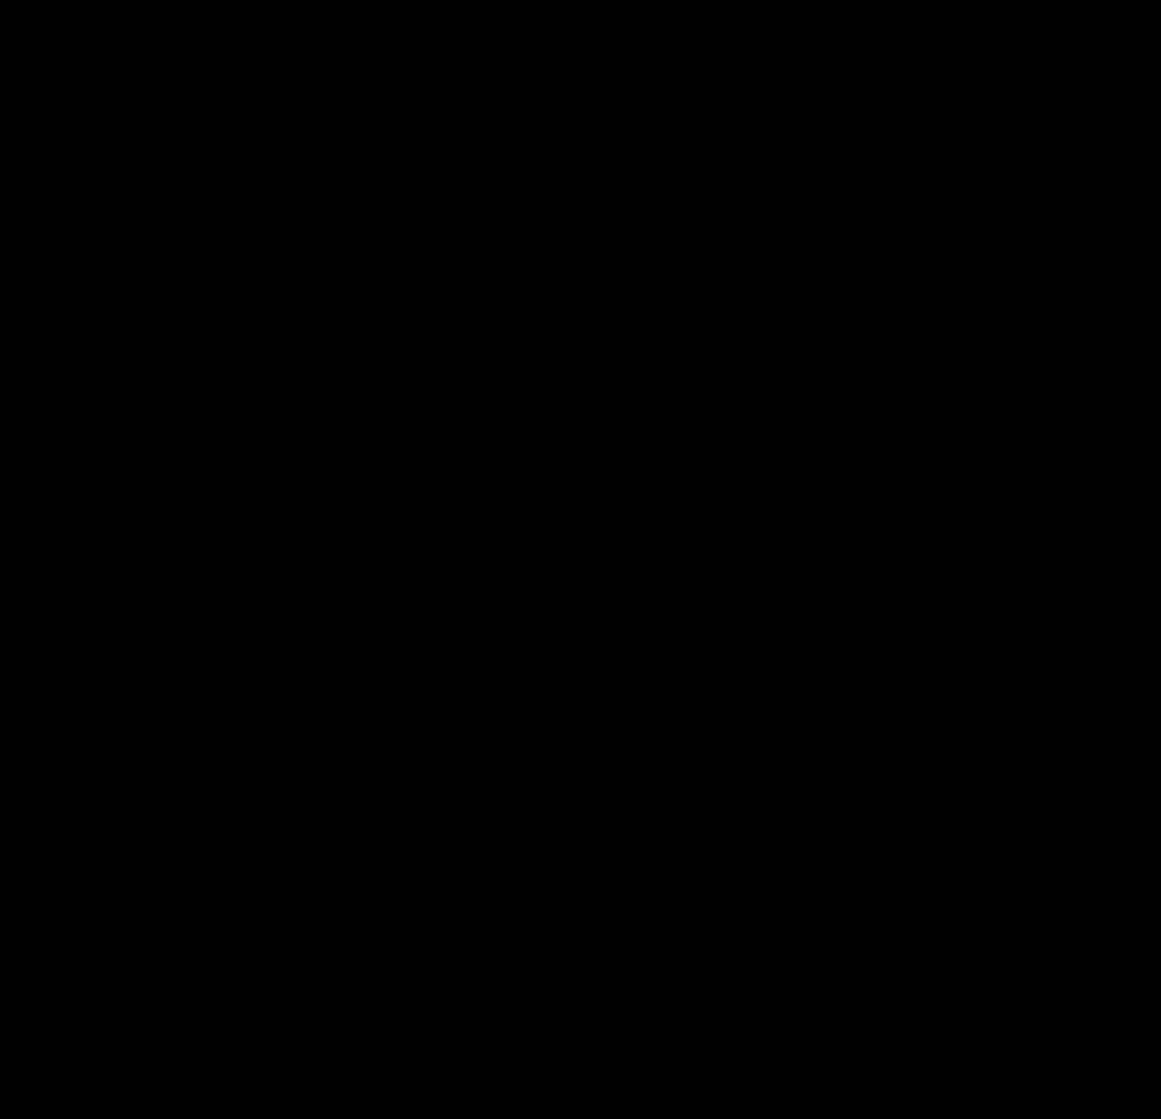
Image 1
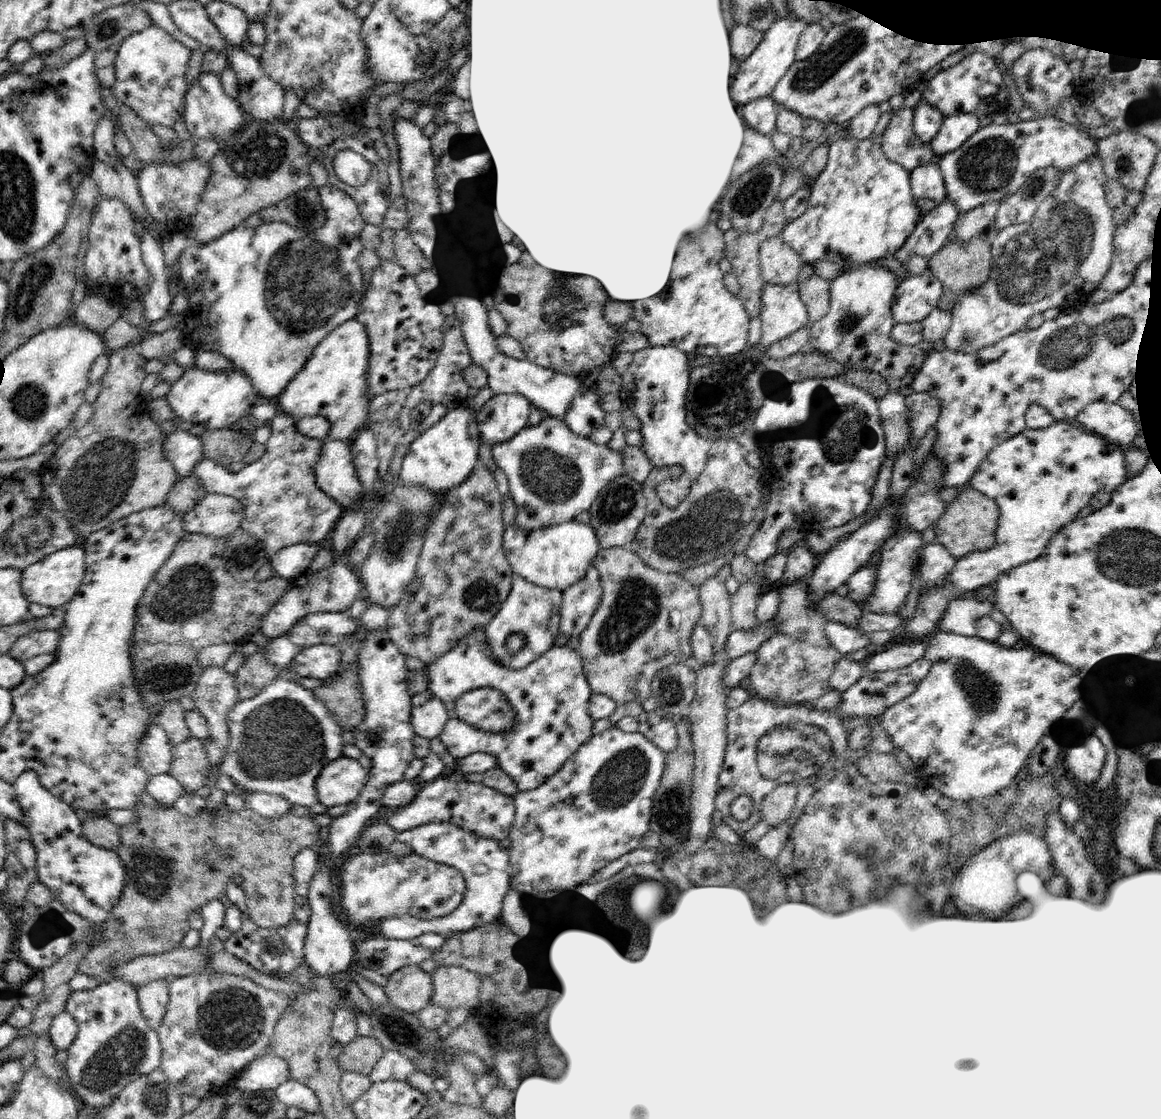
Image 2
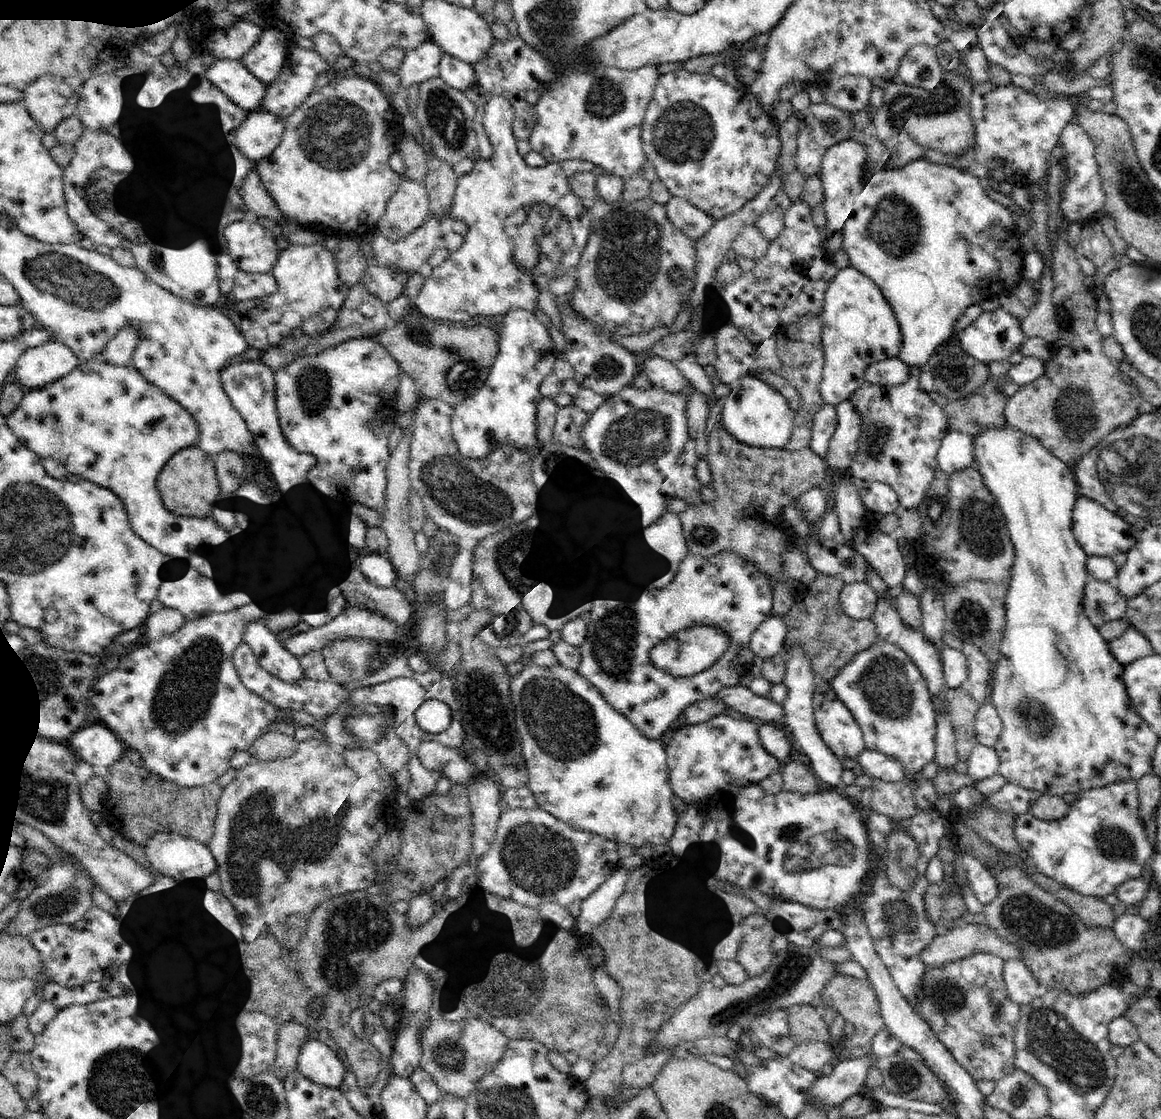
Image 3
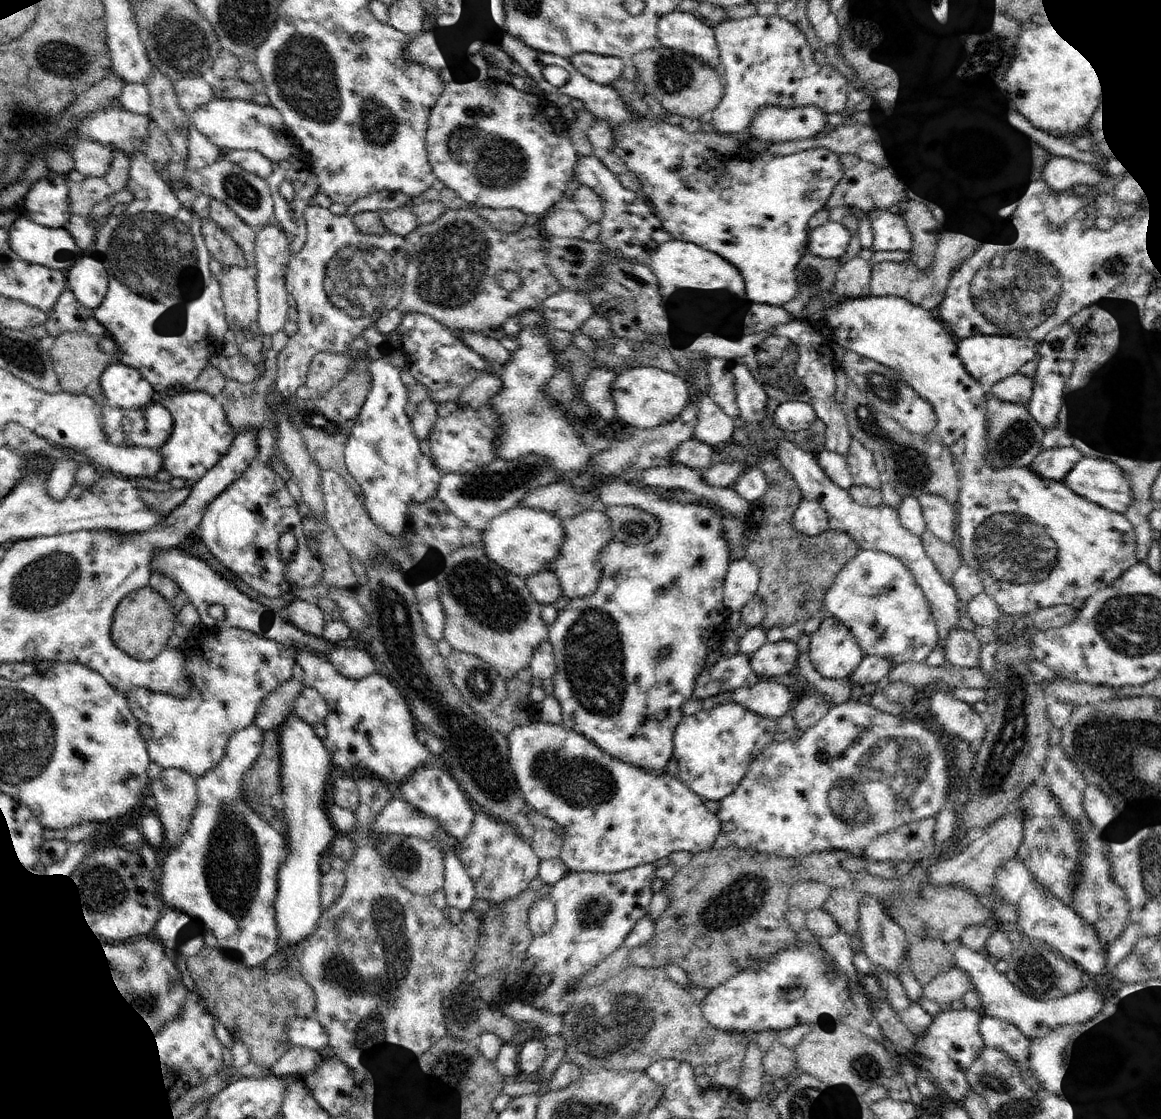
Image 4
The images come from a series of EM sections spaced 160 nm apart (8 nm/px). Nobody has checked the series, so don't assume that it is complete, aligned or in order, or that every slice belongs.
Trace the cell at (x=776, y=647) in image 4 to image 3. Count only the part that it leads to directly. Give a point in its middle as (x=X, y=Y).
(x=740, y=698)

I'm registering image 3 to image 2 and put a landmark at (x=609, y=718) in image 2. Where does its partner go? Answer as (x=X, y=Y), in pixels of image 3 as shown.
(x=563, y=652)

